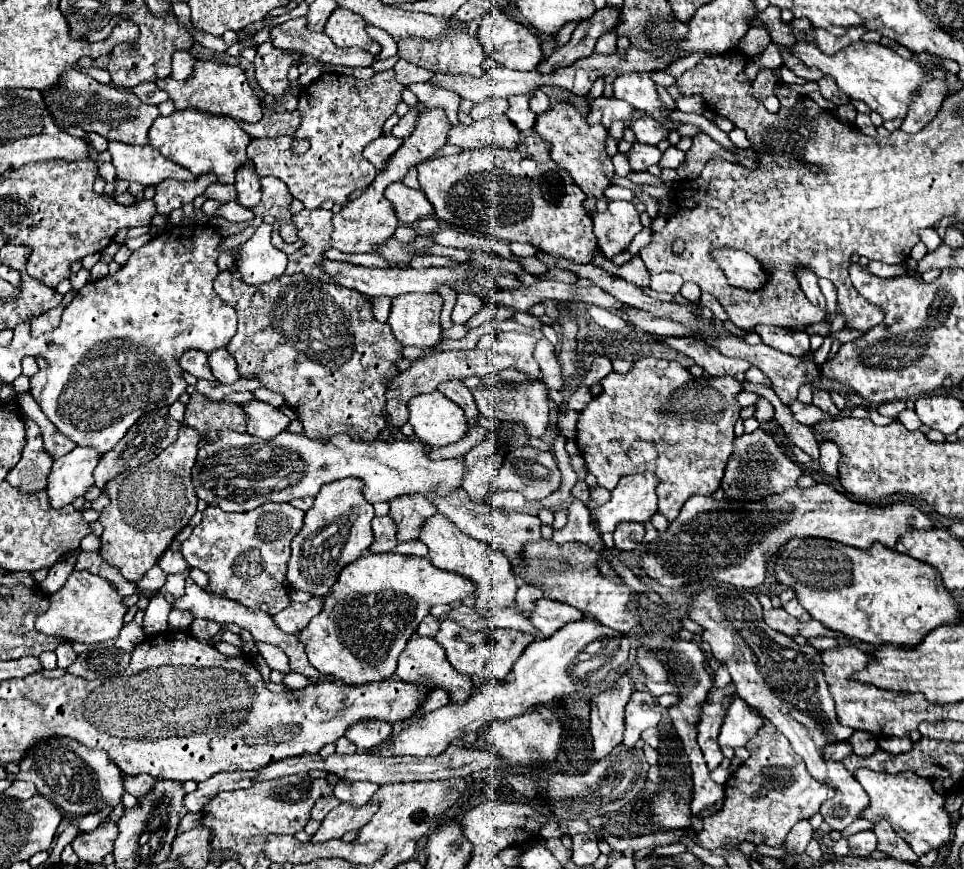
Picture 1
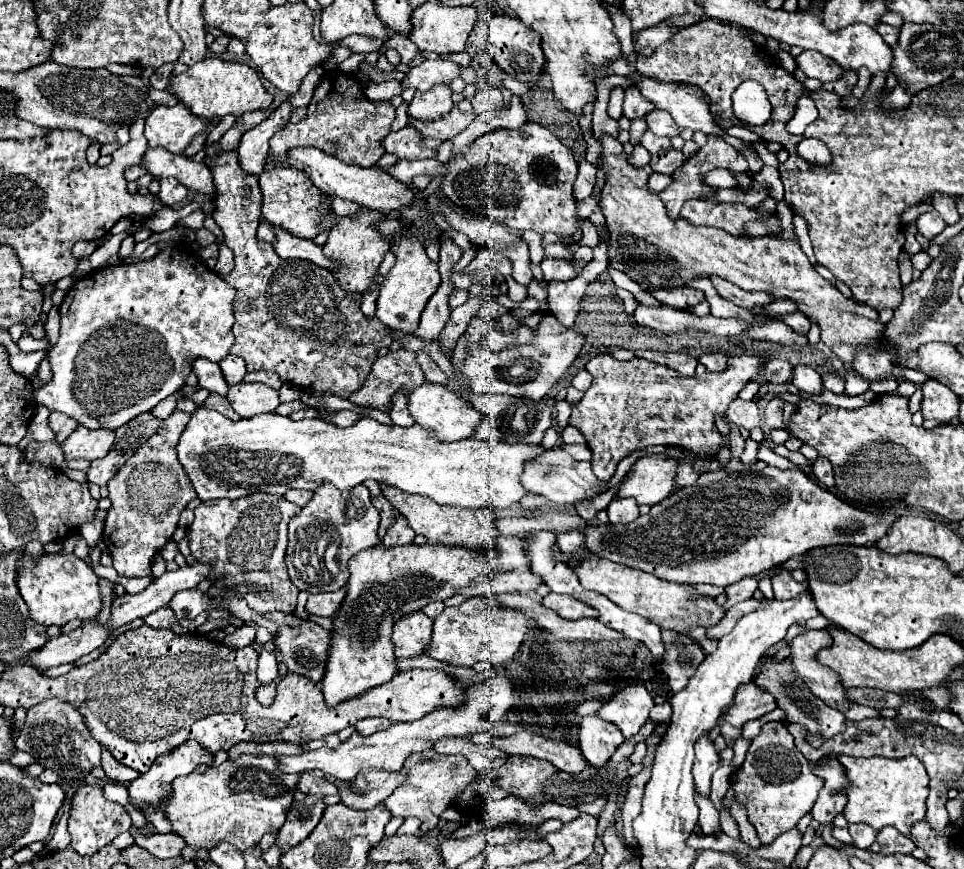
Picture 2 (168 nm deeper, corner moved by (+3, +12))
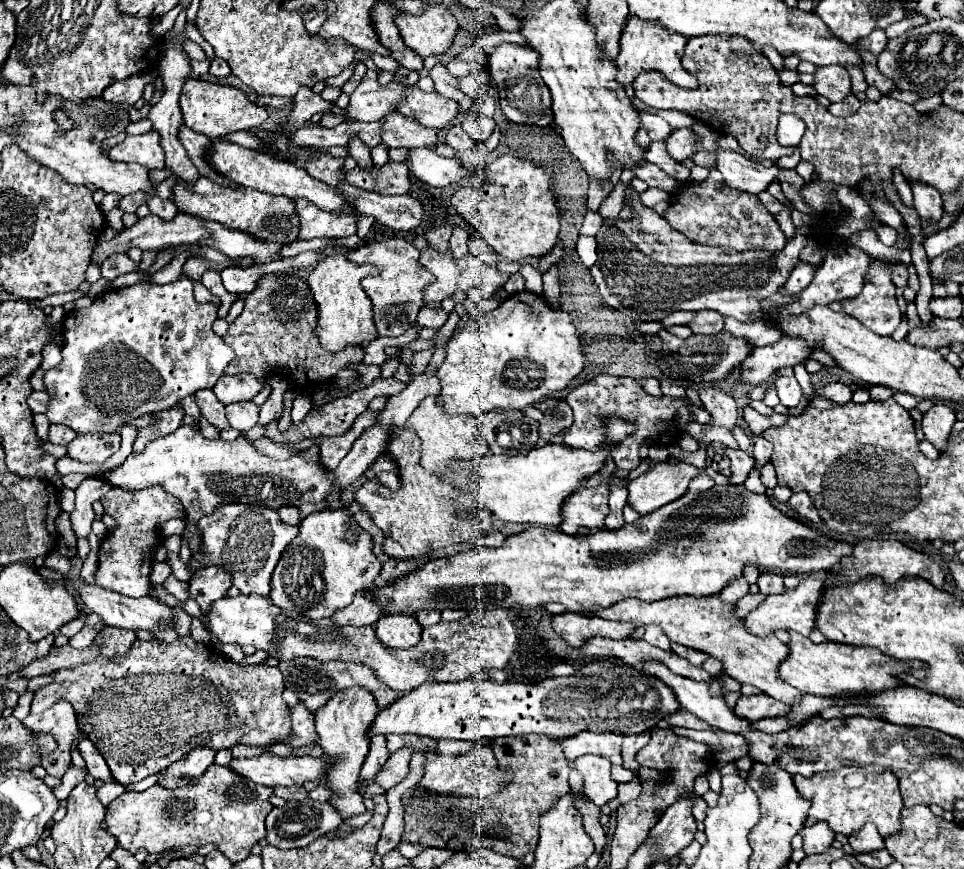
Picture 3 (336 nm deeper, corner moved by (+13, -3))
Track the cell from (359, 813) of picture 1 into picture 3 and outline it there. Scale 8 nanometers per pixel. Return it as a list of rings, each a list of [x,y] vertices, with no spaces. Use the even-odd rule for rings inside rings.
[[[402,748],[402,750],[390,754],[388,762],[384,764],[384,768],[376,774],[374,784],[382,786],[384,790],[394,788],[396,784],[400,784],[408,776],[410,758],[412,758],[412,750],[408,750],[408,748]]]

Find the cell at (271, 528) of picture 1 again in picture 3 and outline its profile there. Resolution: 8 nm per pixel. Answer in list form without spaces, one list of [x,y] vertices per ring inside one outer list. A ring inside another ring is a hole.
[[[224,504],[214,514],[200,518],[196,522],[202,546],[194,552],[194,558],[188,562],[188,570],[196,572],[206,566],[220,566],[232,576],[232,584],[242,594],[270,594],[270,578],[278,564],[282,550],[296,538],[298,526],[284,524],[276,510],[264,506],[246,506],[246,504]]]

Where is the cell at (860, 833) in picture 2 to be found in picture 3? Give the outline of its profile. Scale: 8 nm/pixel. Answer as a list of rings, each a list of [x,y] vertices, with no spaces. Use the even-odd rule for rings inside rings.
[[[866,824],[862,830],[850,834],[848,844],[852,846],[852,852],[872,852],[884,848],[884,840],[874,824]]]

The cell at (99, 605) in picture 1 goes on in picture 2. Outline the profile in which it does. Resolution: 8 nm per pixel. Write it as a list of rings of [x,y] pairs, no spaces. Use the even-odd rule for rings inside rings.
[[[22,553],[16,567],[18,591],[24,597],[30,615],[40,625],[66,625],[72,619],[90,619],[96,617],[102,609],[100,591],[98,591],[98,577],[90,569],[86,561],[76,557],[74,553],[56,555],[56,553],[42,553],[40,559],[34,559],[28,553]]]

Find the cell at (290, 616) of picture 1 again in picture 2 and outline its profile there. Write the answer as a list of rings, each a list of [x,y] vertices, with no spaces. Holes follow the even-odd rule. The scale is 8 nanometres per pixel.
[[[346,587],[334,591],[334,593],[318,593],[310,595],[306,603],[306,611],[310,615],[320,615],[320,617],[334,617],[336,611],[340,609],[342,601],[346,597]]]

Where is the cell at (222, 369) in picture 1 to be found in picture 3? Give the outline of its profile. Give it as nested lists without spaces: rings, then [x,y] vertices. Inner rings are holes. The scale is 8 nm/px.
[[[224,374],[212,390],[222,404],[232,404],[242,400],[252,400],[262,390],[262,386],[264,384],[260,384],[252,374],[240,374],[240,376]]]

